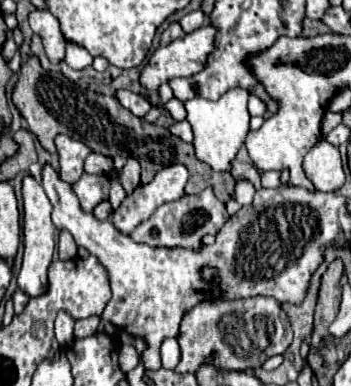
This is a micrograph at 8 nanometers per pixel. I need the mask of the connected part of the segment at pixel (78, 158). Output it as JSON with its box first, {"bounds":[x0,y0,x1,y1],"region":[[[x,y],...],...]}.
{"bounds":[56,135,92,183],"region":[[[56,135],[56,151],[60,157],[60,179],[74,183],[84,173],[82,167],[86,157],[92,153],[92,149],[88,149],[88,145],[72,137]]]}

